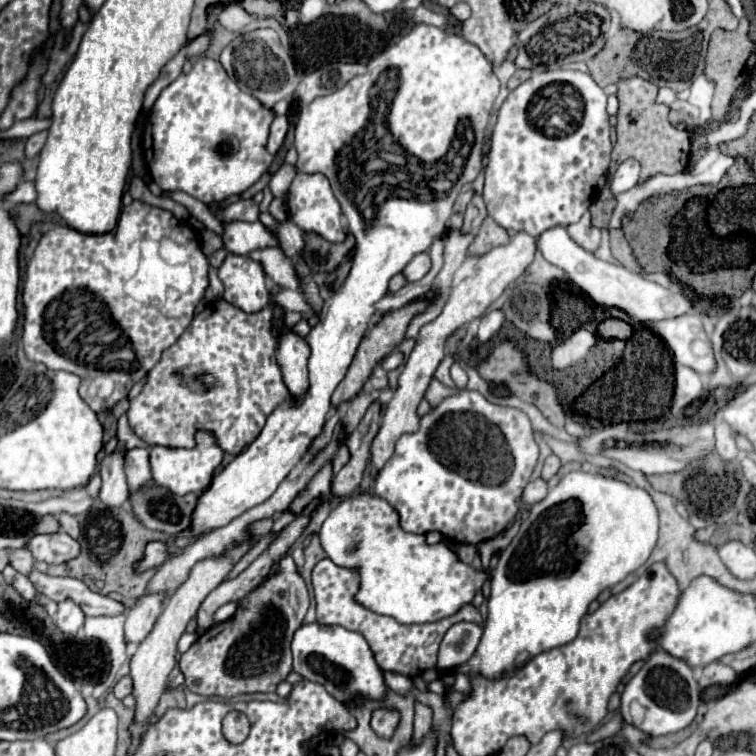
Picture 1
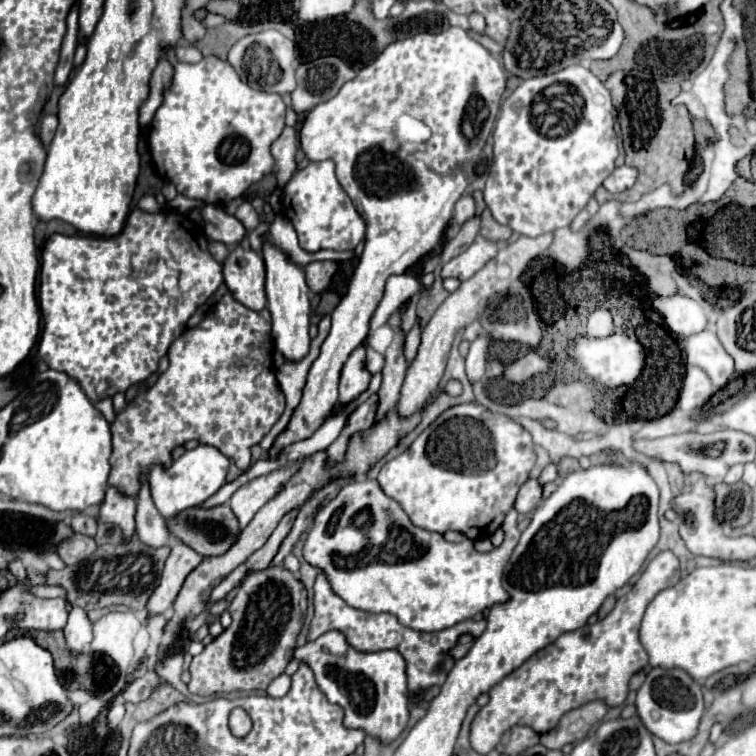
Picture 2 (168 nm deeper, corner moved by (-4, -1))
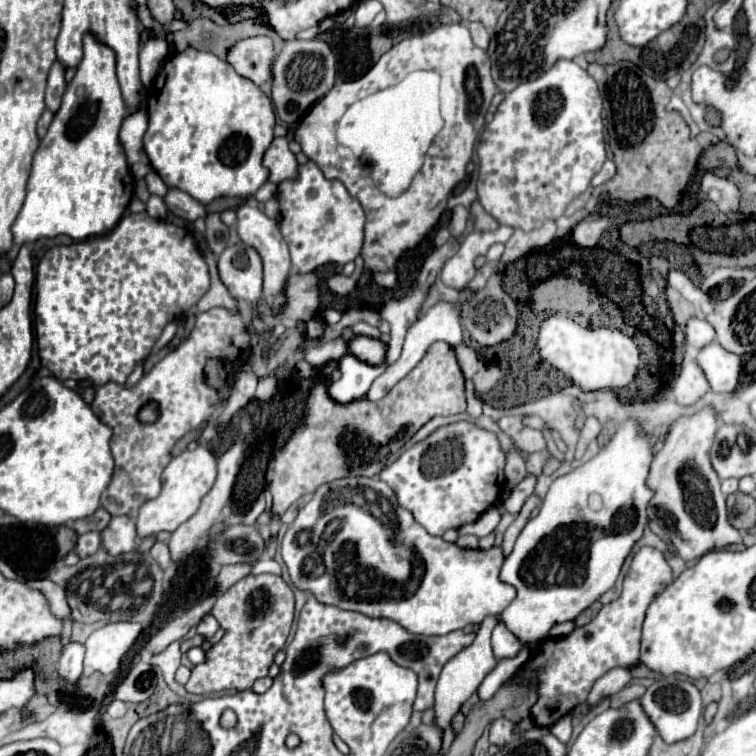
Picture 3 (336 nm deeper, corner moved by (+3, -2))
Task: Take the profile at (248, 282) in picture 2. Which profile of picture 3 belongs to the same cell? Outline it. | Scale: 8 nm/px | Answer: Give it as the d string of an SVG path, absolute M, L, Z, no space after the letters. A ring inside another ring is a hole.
M243 243L227 247L219 255L219 275L237 301L257 303L261 299L261 259L253 247Z

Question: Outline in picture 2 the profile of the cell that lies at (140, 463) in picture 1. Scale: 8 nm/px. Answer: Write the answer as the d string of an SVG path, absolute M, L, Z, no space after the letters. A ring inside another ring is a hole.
M142 480L142 488L136 498L136 534L142 542L154 548L168 546L170 542L170 530L166 520L158 514L150 490L148 490L148 480Z

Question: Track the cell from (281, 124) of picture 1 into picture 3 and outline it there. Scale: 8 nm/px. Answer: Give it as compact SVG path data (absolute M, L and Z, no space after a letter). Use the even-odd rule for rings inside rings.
M275 137L271 147L265 151L263 165L269 169L269 181L281 183L285 179L295 179L297 161L289 149L287 137Z

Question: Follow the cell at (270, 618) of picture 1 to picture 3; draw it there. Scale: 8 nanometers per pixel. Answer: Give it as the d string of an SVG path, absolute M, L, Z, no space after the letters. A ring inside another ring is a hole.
M247 575L227 589L211 609L225 635L215 643L203 663L191 669L185 689L195 695L217 693L223 689L251 689L251 685L267 677L277 651L283 649L293 623L293 589L279 575Z

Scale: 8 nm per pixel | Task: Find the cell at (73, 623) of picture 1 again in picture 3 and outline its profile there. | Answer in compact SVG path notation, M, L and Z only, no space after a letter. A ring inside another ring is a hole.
M65 641L63 643L63 655L59 661L59 675L69 681L75 683L81 673L83 673L83 655L85 655L85 645L79 641Z

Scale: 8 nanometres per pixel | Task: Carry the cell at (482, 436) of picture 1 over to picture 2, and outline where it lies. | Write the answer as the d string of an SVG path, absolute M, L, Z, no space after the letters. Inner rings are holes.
M460 404L446 410L436 422L432 422L406 452L386 462L378 474L378 482L382 490L406 510L414 526L440 534L458 530L470 540L482 540L502 526L506 512L514 506L520 486L528 480L534 460L532 438L522 426L502 414L486 410L480 404Z

